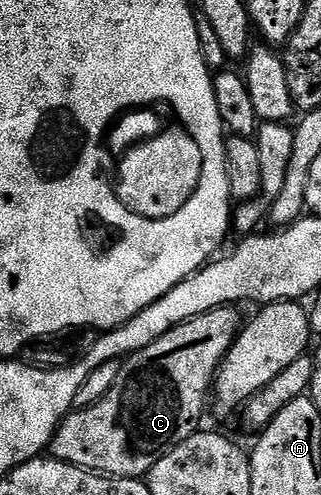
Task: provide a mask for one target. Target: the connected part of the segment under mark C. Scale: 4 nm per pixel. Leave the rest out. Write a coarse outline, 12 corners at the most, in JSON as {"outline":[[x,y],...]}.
{"outline":[[222,307],[124,358],[53,460],[141,479],[198,432],[243,328]]}

